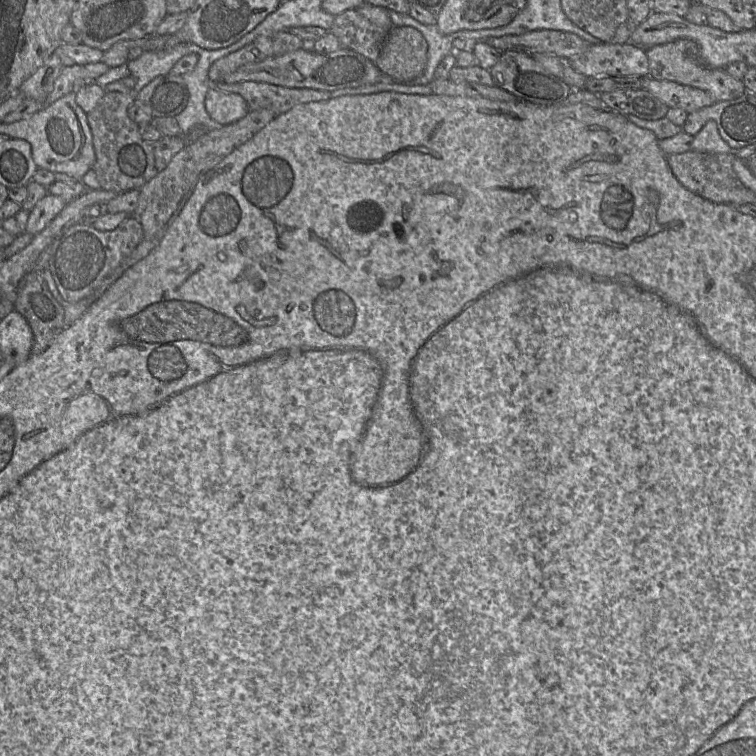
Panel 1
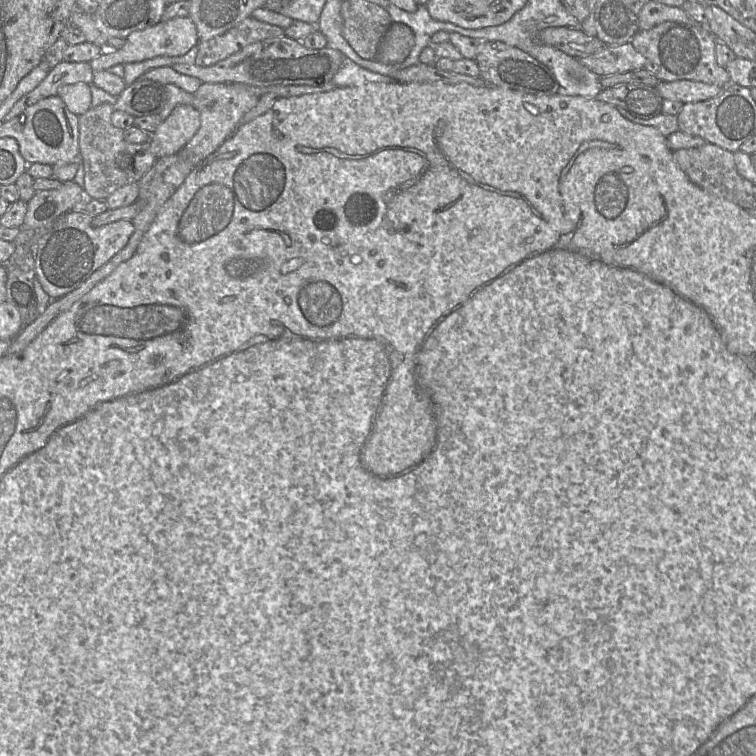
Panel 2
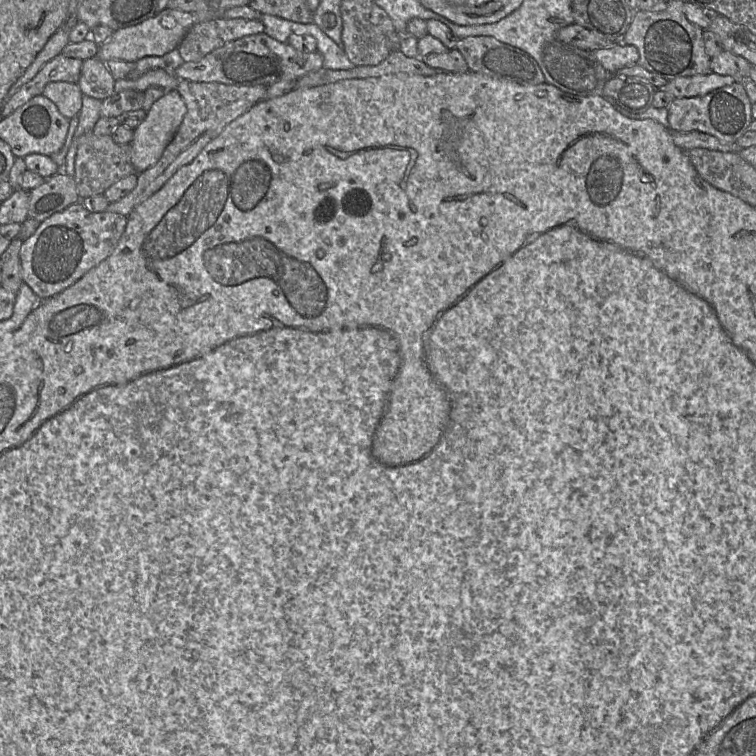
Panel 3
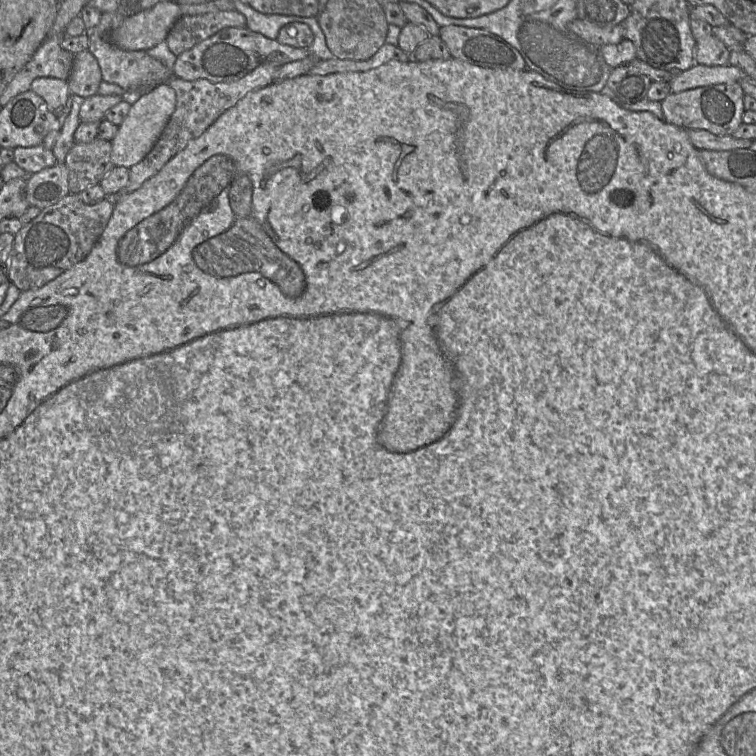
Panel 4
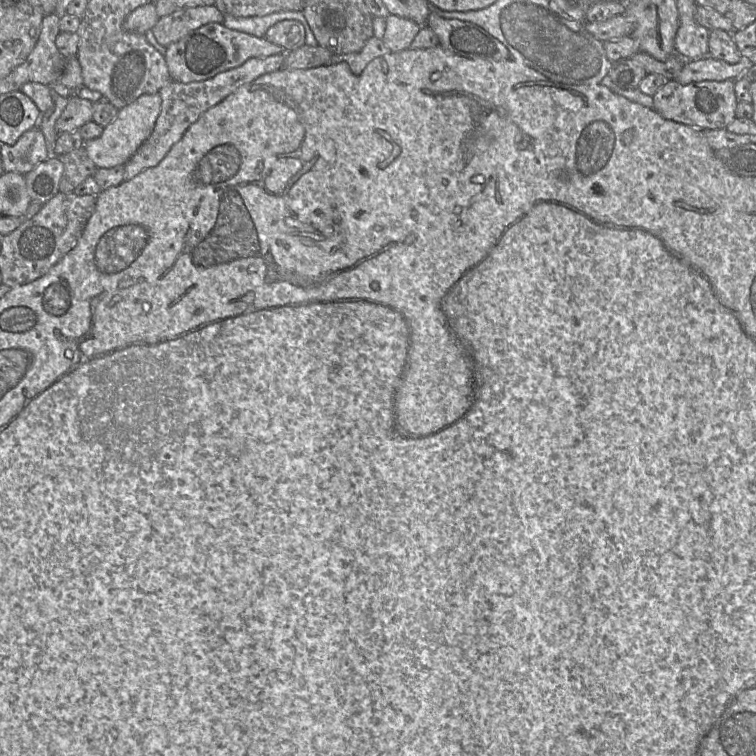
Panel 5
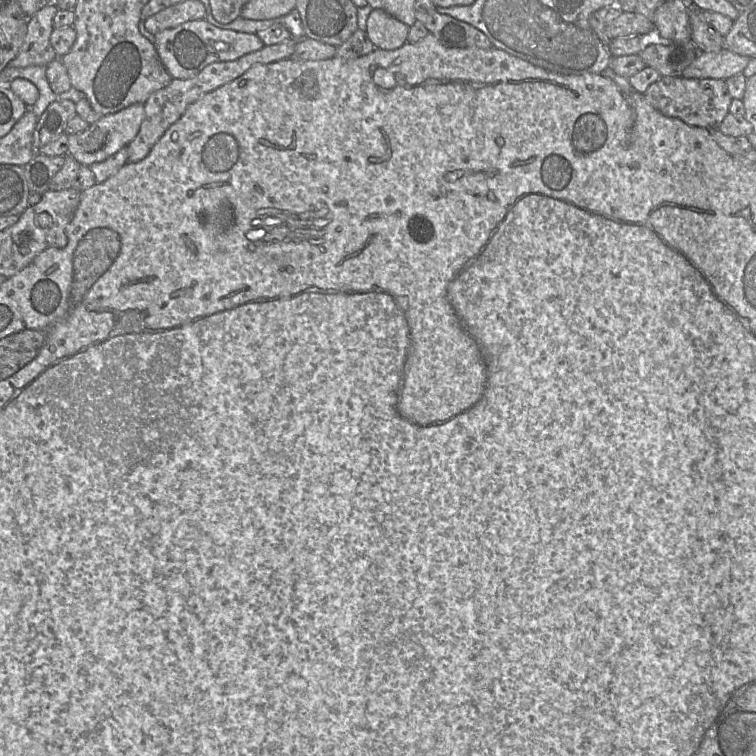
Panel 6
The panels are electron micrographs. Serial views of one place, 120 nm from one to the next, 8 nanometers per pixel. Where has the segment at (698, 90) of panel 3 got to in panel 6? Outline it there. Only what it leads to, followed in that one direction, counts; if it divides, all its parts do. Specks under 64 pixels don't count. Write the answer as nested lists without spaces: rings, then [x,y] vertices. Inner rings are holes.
[[[726,48],[719,52],[699,53],[695,60],[683,70],[681,77],[726,81],[742,74],[750,59],[746,56],[739,56]]]

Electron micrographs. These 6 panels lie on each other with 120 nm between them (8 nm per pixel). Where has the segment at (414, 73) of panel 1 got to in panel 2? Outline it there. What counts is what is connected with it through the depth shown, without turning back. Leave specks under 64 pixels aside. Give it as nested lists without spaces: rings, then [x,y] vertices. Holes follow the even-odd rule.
[[[392,23],[384,35],[377,53],[377,60],[383,64],[402,63],[415,44],[412,29],[403,23]]]

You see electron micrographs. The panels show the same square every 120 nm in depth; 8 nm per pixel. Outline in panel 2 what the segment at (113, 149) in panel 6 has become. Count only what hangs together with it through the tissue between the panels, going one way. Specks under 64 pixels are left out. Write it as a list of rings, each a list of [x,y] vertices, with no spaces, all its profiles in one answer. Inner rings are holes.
[[[177,105],[150,134],[152,152],[158,159],[179,152],[197,133],[200,123],[200,113],[192,105]]]

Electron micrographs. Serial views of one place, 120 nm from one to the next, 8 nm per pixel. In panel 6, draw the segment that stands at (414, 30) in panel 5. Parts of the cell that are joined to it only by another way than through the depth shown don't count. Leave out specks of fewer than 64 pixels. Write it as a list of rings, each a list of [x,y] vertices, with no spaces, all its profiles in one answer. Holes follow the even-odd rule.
[[[373,8],[367,18],[365,32],[377,48],[393,50],[407,42],[409,30],[410,26],[383,8]]]

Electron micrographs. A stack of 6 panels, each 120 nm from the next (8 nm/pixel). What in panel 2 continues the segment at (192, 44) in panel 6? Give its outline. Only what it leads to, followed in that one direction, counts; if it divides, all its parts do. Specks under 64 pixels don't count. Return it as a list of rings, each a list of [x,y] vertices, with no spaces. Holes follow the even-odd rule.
[[[284,36],[249,44],[211,66],[174,64],[171,68],[178,73],[196,77],[202,83],[243,83],[251,86],[319,86],[332,81],[344,59],[343,53],[334,48],[310,49],[303,46],[301,42]]]

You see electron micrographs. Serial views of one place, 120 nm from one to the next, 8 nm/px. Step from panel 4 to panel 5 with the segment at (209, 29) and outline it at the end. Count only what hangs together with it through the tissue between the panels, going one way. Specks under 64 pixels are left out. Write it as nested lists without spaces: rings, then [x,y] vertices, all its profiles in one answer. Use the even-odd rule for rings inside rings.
[[[214,5],[186,8],[160,17],[152,32],[157,41],[167,47],[205,24],[223,20],[224,15]]]

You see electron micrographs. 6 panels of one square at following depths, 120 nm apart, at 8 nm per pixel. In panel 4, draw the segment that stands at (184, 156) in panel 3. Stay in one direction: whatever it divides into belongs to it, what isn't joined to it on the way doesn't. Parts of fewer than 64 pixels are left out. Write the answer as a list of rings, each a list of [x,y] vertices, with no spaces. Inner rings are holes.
[[[273,63],[262,64],[235,82],[213,83],[207,79],[187,81],[175,76],[171,77],[167,83],[176,93],[175,111],[153,149],[139,163],[129,168],[129,181],[121,193],[128,194],[139,189],[191,140],[200,137],[224,112],[235,106],[248,93],[275,82],[275,73],[279,66],[281,65]]]

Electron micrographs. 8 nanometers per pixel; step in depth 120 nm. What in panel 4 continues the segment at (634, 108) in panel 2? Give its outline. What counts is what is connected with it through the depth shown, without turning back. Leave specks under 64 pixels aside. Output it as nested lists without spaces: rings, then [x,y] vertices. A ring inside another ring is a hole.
[[[621,65],[613,68],[606,88],[614,95],[612,100],[620,107],[630,110],[629,105],[647,98],[647,92],[652,81],[636,70]]]

